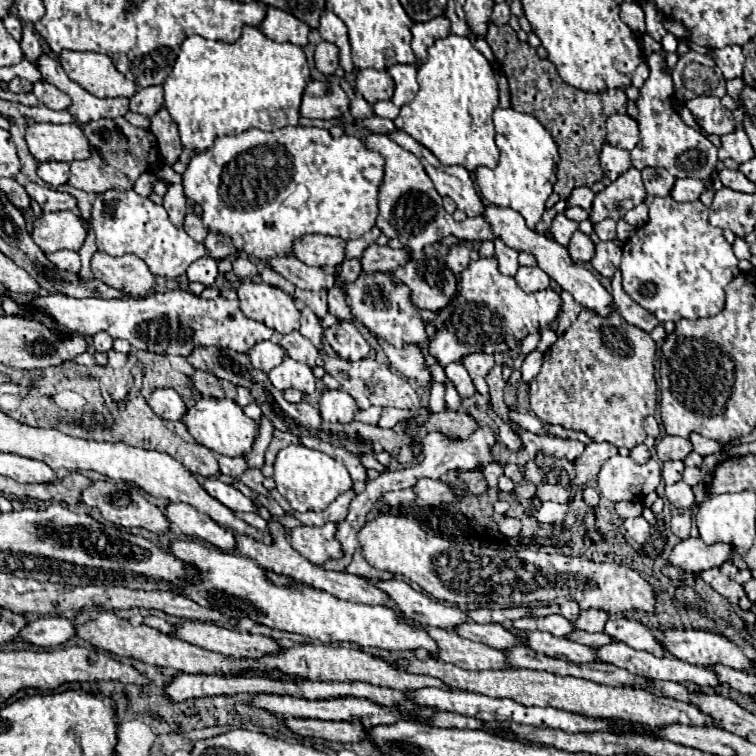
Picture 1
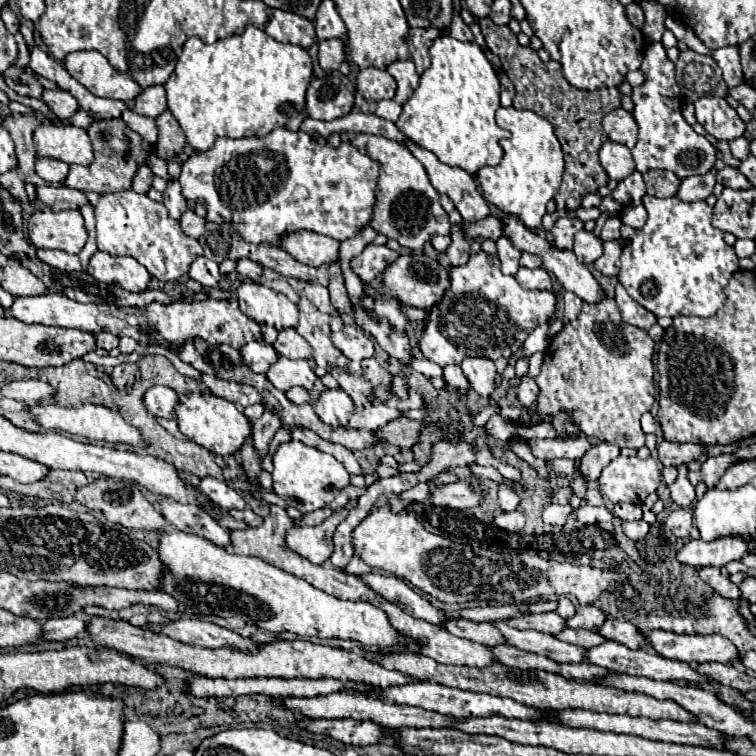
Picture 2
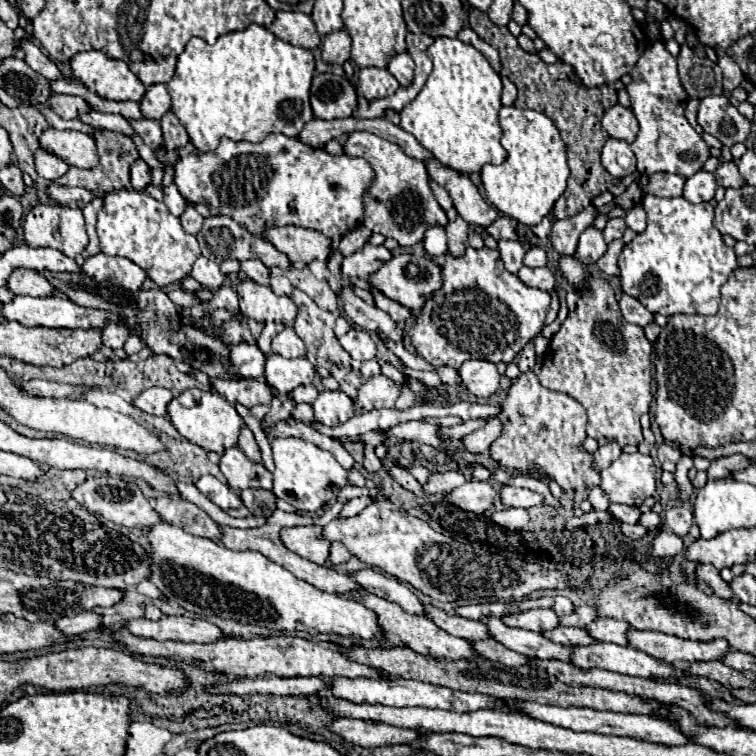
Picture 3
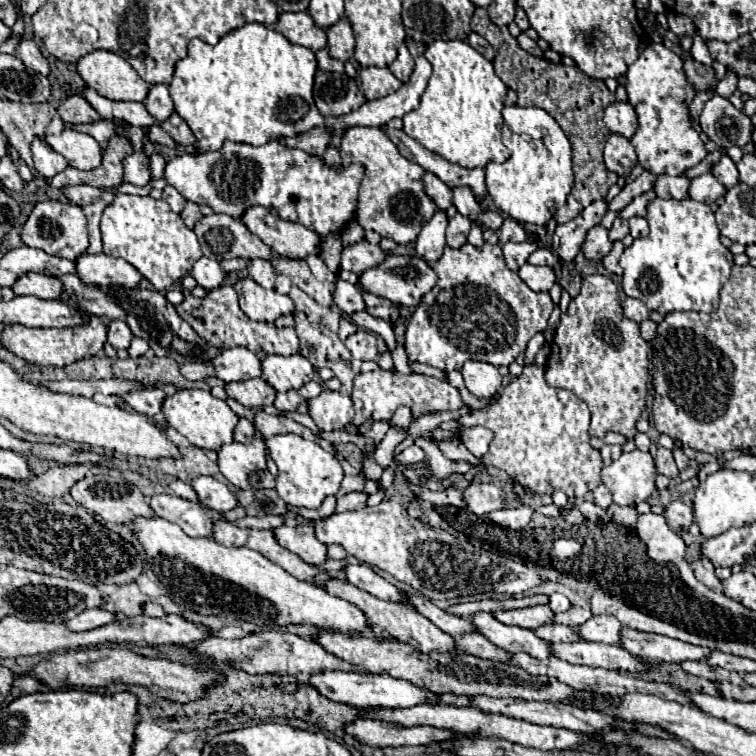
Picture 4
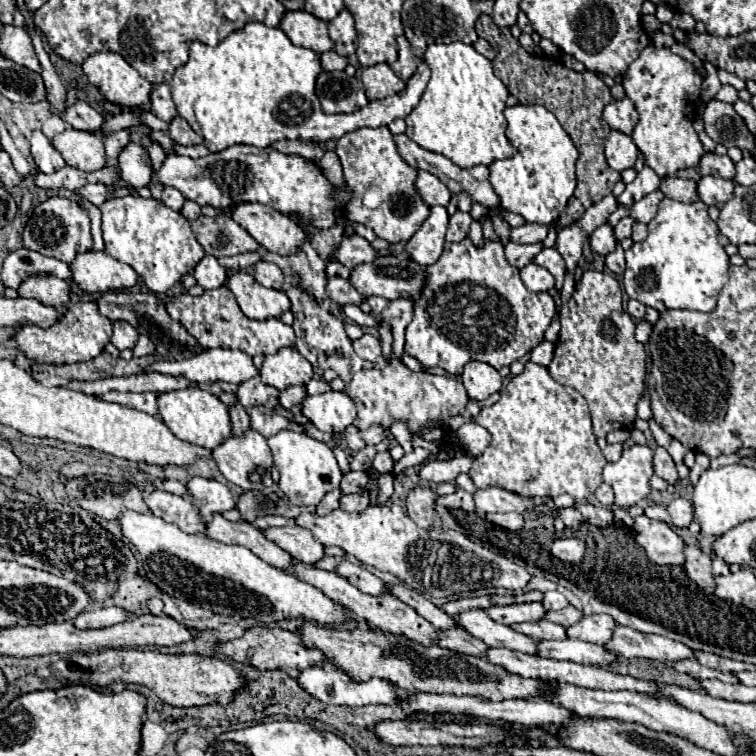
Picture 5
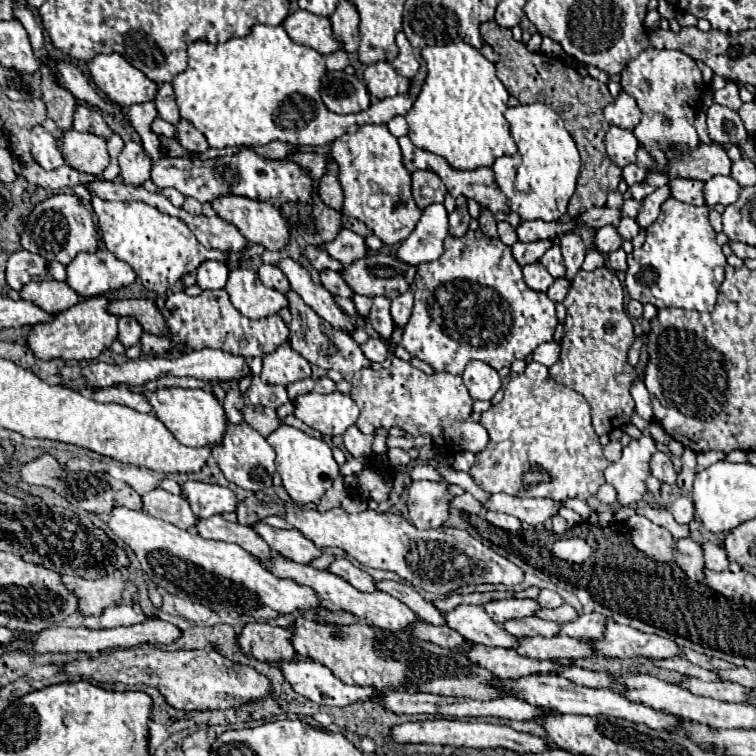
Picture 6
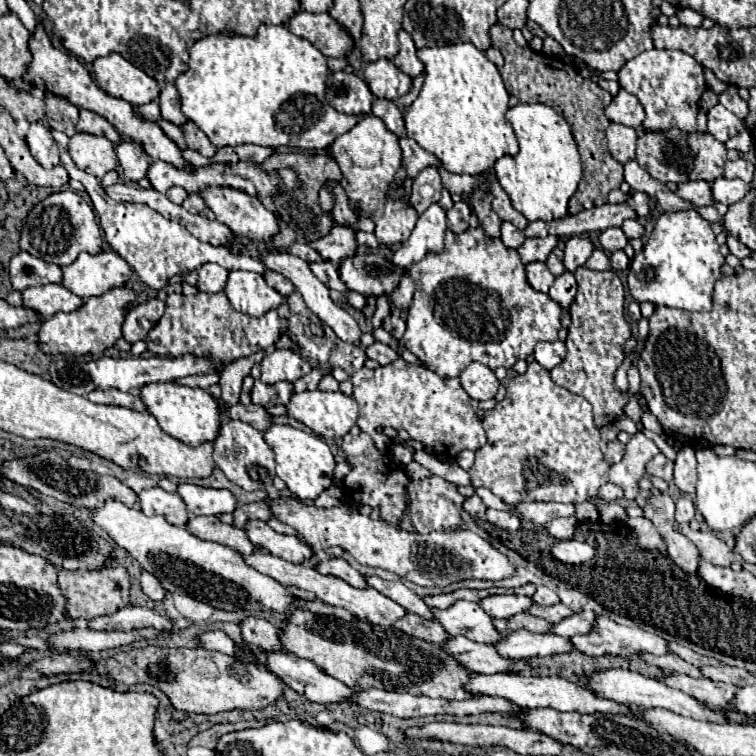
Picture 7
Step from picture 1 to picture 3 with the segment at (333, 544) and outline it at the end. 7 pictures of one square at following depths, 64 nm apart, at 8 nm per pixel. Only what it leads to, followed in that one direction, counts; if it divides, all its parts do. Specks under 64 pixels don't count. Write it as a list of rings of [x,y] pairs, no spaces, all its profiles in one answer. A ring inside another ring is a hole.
[[[366,496],[366,498],[352,498],[352,500],[342,508],[340,516],[354,516],[354,514],[358,514],[362,508],[366,508],[366,506],[372,504],[372,502],[376,502],[376,498],[372,498],[372,496]],[[294,526],[294,528],[282,528],[280,530],[282,544],[296,552],[298,556],[314,562],[314,564],[326,564],[330,542],[320,536],[320,526]]]

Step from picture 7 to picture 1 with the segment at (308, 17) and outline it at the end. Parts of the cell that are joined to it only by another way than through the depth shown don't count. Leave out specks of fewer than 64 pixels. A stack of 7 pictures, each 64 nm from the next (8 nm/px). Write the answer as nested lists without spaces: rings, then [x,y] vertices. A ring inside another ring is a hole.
[[[268,8],[266,18],[262,20],[262,32],[274,40],[274,42],[290,42],[296,46],[306,46],[308,44],[308,34],[310,26],[296,16],[280,10],[280,8]]]

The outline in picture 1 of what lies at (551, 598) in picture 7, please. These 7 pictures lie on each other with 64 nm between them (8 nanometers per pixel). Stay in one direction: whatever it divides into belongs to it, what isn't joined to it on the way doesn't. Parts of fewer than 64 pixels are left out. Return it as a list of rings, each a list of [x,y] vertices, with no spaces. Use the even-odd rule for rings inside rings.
[[[566,600],[566,602],[560,604],[560,614],[564,618],[568,618],[568,620],[576,620],[576,616],[580,614],[580,608],[578,608],[578,604],[574,600]]]

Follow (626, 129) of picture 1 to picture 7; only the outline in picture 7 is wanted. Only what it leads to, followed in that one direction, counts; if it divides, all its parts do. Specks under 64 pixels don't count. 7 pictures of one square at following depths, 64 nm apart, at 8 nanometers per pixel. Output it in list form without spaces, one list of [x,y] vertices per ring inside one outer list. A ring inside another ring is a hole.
[[[620,88],[620,92],[614,96],[610,106],[606,108],[606,116],[608,116],[608,120],[612,120],[616,124],[642,128],[646,112],[644,112],[640,100],[634,94]]]

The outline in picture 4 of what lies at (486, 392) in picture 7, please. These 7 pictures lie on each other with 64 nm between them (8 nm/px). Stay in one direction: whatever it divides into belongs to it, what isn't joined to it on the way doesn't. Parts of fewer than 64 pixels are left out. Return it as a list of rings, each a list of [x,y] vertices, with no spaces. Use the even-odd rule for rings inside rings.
[[[468,360],[462,366],[462,376],[464,376],[466,388],[476,398],[496,396],[500,384],[502,384],[502,376],[496,370],[496,366],[486,364],[486,362],[472,362],[472,360]]]

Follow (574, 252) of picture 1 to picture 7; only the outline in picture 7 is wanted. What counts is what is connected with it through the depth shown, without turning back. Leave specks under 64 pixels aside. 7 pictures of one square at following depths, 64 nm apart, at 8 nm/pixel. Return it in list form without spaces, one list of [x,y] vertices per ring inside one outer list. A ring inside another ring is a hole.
[[[606,228],[600,236],[600,242],[604,246],[606,252],[616,252],[616,250],[624,250],[628,244],[626,234],[620,228]]]

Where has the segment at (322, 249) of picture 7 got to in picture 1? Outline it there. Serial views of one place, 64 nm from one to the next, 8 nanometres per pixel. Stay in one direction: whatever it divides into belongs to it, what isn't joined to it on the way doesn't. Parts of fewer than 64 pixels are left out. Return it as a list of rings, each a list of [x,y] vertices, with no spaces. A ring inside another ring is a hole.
[[[370,244],[364,250],[364,254],[360,256],[362,272],[366,272],[366,274],[370,274],[370,272],[392,272],[400,264],[404,264],[404,260],[408,260],[408,252],[404,248],[392,250],[390,246],[378,246],[378,244]]]

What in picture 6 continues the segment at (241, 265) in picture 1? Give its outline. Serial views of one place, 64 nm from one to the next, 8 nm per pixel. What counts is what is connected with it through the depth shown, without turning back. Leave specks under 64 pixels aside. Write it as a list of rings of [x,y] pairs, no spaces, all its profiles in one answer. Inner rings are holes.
[[[262,264],[262,266],[258,268],[258,276],[260,276],[262,284],[268,286],[268,288],[274,288],[274,290],[278,290],[278,292],[282,292],[282,294],[286,294],[286,292],[290,290],[288,278],[286,278],[278,268],[274,268],[272,264]]]

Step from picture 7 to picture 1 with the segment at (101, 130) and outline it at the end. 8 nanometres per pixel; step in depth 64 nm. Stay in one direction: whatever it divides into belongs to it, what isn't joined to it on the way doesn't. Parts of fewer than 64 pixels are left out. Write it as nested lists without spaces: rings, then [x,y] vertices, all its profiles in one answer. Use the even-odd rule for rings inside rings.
[[[36,82],[34,84],[34,94],[36,94],[40,104],[44,104],[52,110],[68,110],[70,104],[72,104],[68,94],[60,92],[56,86],[52,86],[48,82]]]

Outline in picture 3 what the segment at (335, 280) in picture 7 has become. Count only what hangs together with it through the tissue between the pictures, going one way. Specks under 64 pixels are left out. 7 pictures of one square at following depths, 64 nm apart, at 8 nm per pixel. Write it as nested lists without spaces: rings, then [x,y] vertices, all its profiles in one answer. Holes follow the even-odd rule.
[[[344,286],[340,290],[338,298],[340,298],[342,310],[346,312],[346,316],[356,326],[360,326],[364,330],[370,330],[370,332],[382,332],[388,338],[392,338],[394,342],[398,342],[402,338],[402,332],[396,326],[396,322],[386,312],[382,312],[380,308],[370,306],[362,298],[358,298],[350,286]]]

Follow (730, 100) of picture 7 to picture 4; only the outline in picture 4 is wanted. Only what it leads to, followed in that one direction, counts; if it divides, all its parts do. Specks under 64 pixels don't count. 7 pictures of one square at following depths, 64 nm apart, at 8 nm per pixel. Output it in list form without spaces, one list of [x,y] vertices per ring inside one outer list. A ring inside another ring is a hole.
[[[728,72],[726,78],[722,82],[718,82],[716,94],[724,96],[724,98],[730,98],[734,94],[734,90],[736,90],[736,84],[738,84],[738,76],[734,72]]]

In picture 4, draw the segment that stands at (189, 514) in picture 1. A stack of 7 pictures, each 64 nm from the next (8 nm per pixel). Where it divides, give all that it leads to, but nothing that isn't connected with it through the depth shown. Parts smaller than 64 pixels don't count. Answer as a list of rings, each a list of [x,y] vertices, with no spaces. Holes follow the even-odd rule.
[[[154,494],[148,504],[156,516],[178,524],[188,536],[212,536],[210,514],[198,502],[172,494]]]

